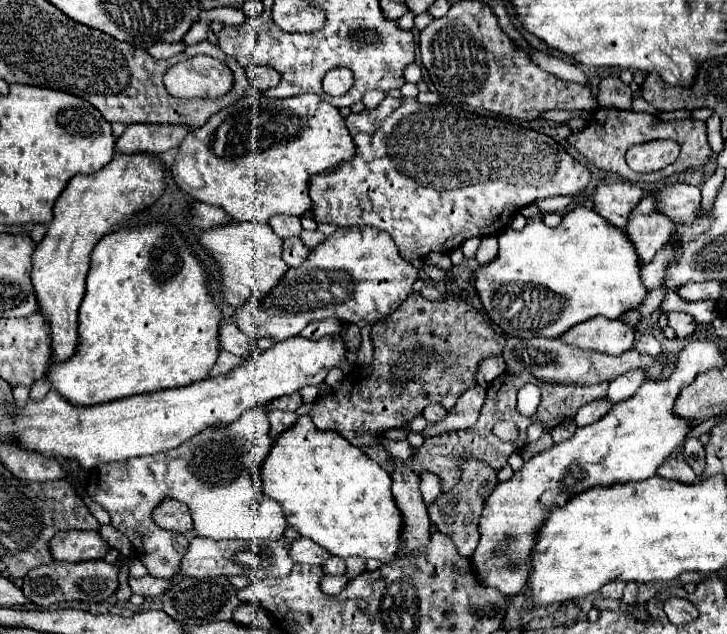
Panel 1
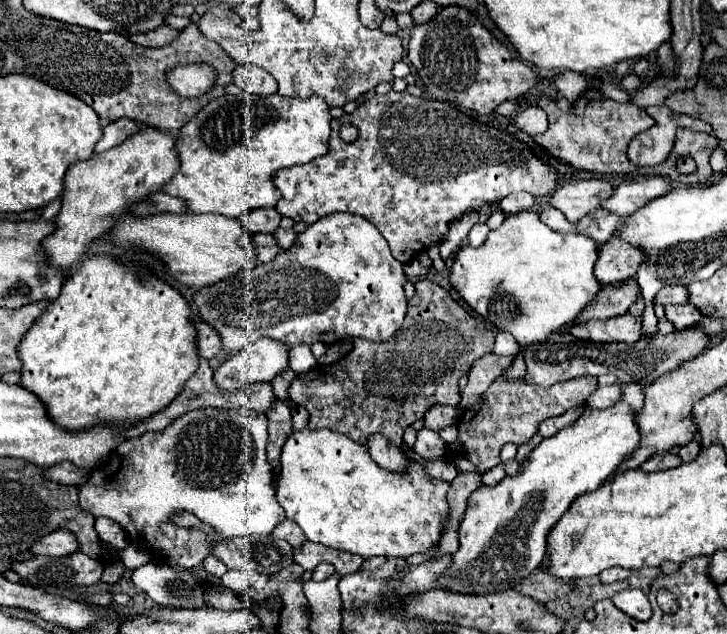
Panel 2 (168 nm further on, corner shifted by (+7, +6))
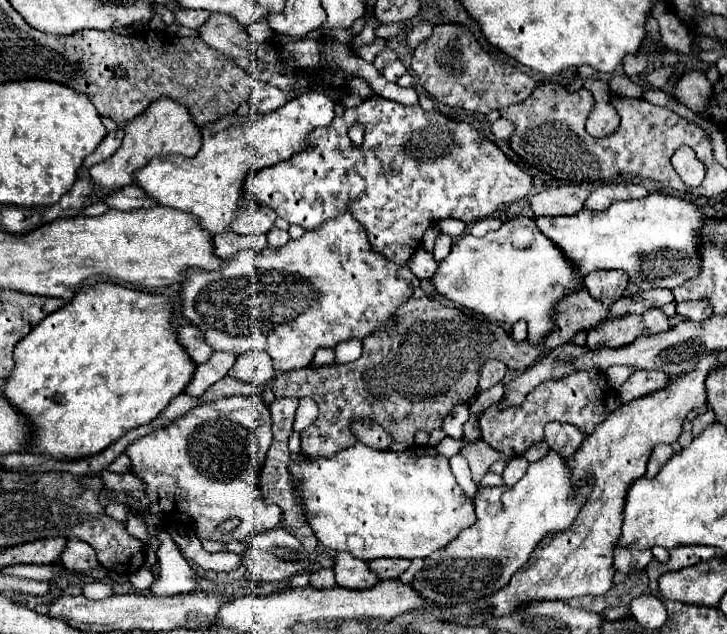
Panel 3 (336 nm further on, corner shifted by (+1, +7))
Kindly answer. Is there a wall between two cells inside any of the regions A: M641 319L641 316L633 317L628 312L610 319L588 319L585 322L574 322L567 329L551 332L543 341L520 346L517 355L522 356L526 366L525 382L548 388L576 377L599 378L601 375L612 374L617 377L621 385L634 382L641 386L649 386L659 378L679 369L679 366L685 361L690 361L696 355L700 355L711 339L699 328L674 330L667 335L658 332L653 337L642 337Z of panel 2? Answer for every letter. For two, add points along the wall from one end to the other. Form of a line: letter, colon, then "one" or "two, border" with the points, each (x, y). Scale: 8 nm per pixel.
A: two, border (567, 329), (574, 336), (594, 342), (624, 342), (630, 344), (641, 337)

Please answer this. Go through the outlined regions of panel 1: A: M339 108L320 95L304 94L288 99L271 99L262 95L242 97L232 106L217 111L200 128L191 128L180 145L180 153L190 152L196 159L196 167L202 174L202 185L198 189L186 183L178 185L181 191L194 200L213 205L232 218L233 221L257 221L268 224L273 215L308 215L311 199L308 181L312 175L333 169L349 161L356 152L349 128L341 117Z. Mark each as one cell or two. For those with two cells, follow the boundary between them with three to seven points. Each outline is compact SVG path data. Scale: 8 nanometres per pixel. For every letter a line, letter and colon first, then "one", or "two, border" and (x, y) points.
A: one

